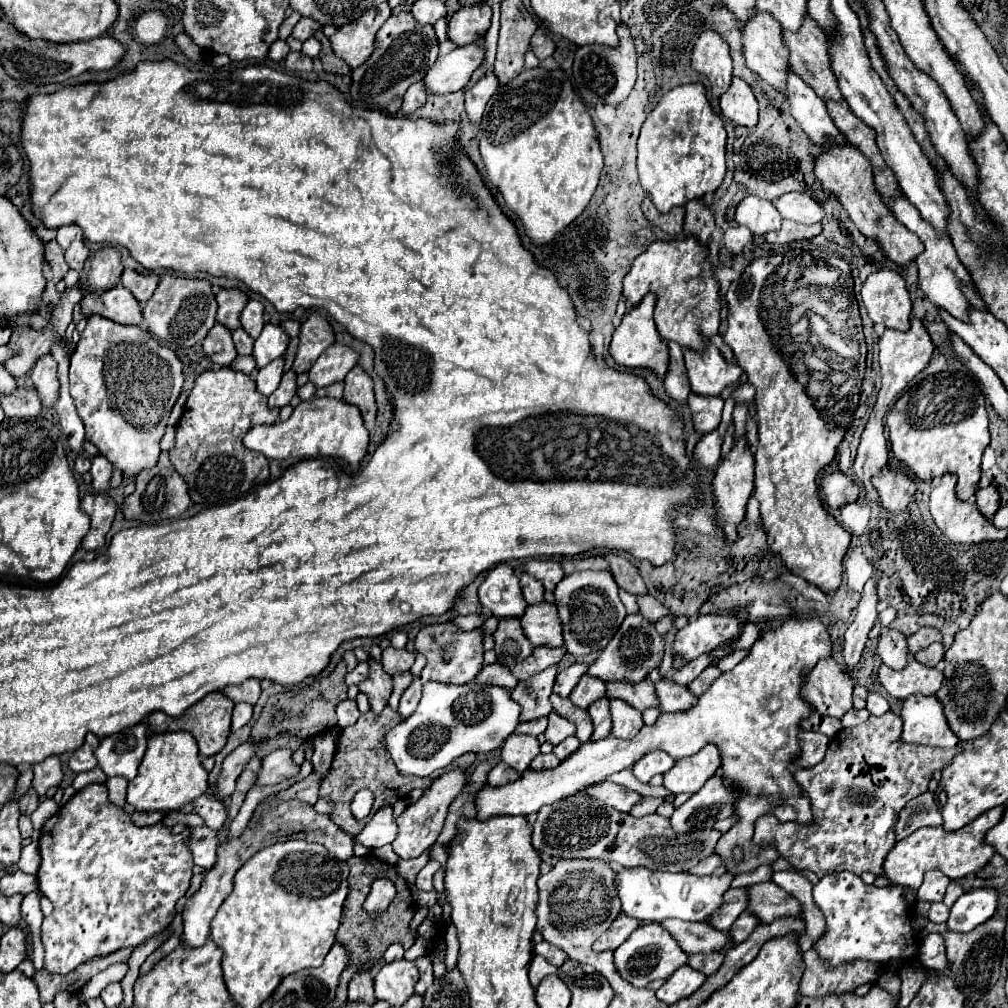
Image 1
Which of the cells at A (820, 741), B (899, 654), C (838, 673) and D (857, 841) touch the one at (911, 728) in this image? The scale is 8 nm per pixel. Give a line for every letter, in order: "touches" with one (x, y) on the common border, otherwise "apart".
A: apart
B: apart
C: apart
D: touches (919, 743)

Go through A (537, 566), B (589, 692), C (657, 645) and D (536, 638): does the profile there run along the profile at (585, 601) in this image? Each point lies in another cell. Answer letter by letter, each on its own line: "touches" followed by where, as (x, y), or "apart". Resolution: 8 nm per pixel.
A: touches (558, 582)
B: apart
C: touches (614, 633)
D: touches (561, 624)

